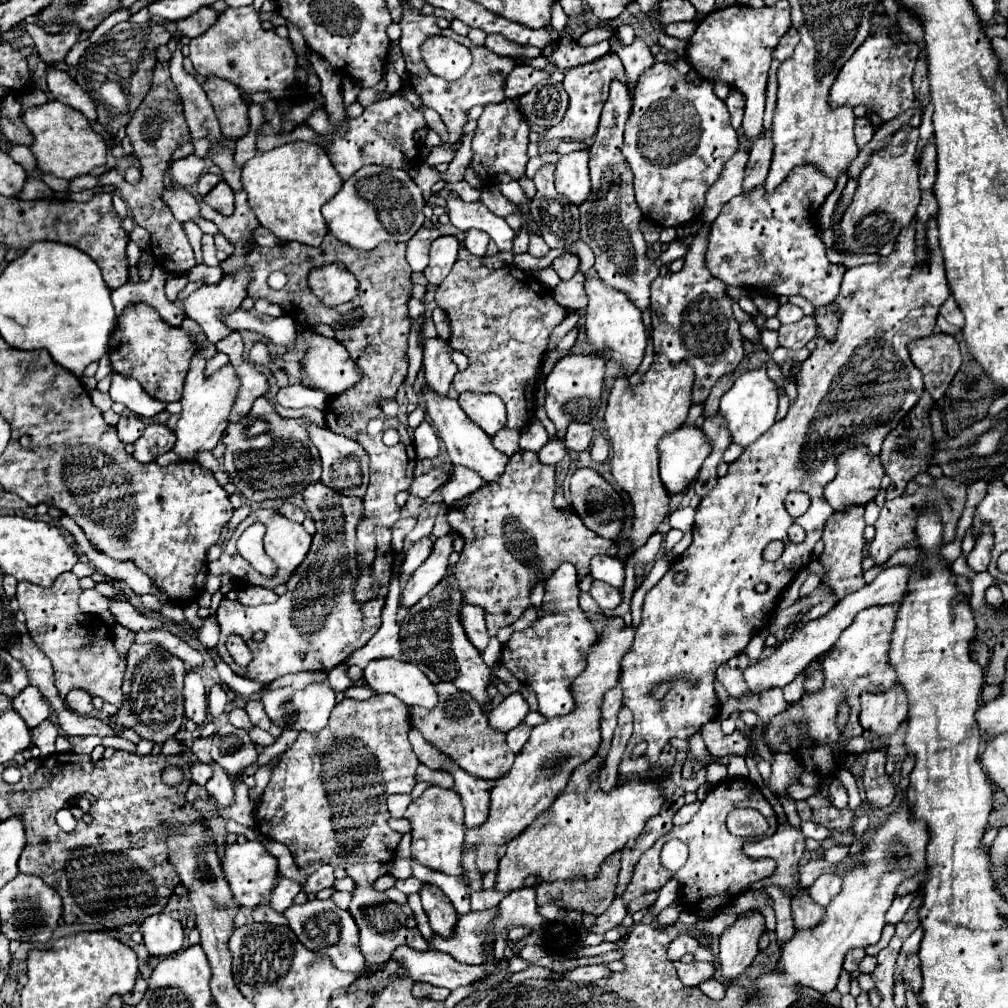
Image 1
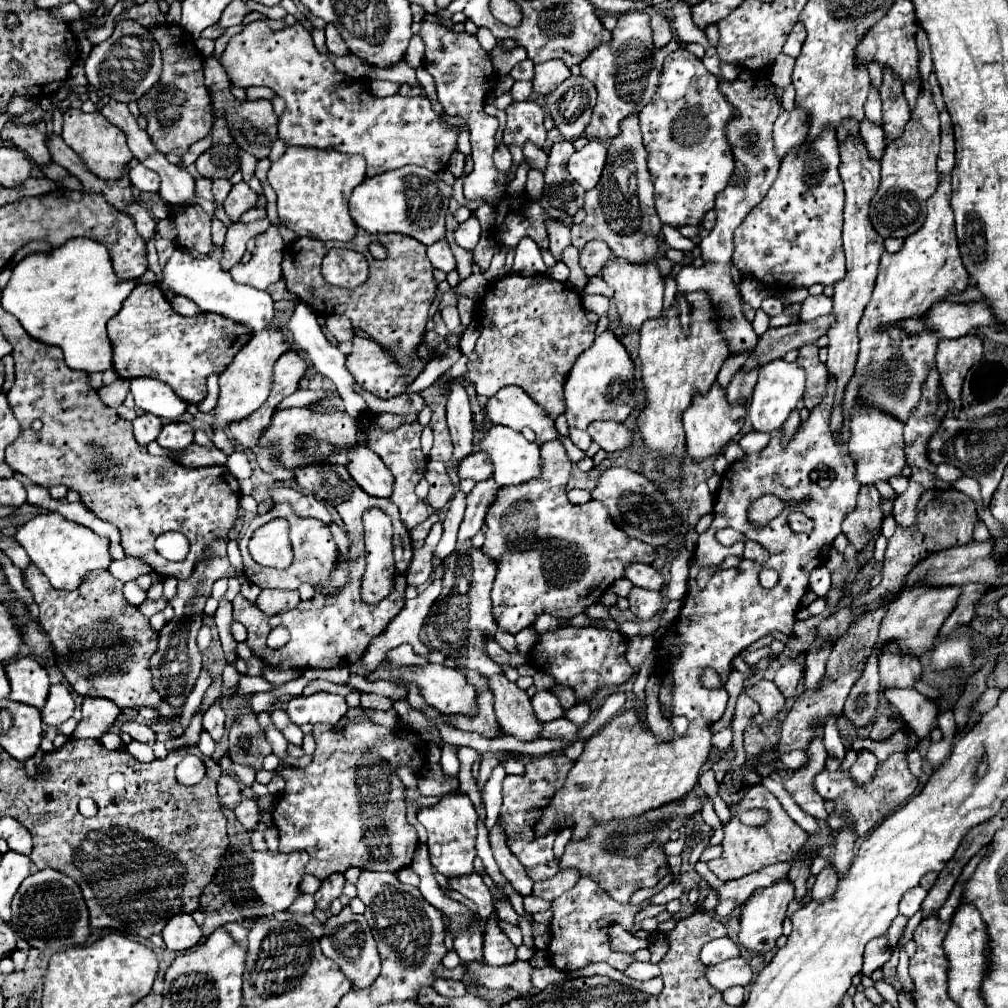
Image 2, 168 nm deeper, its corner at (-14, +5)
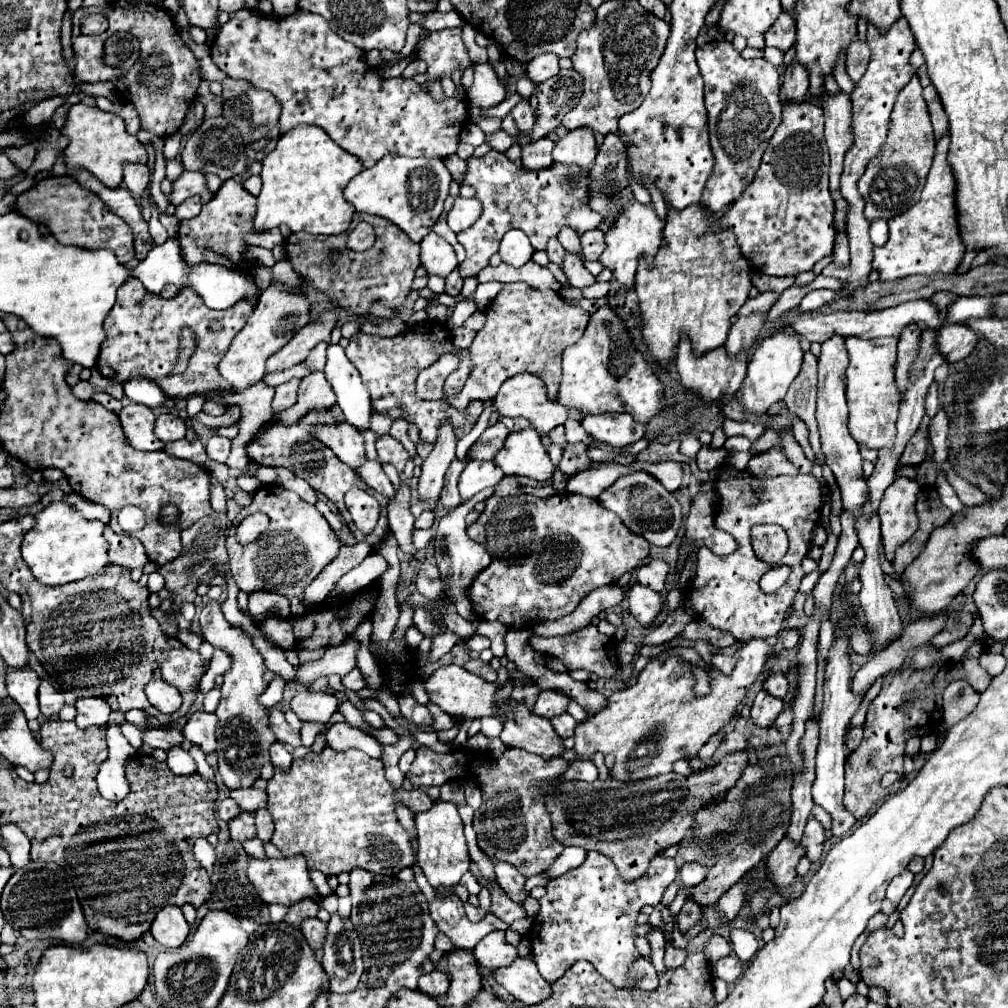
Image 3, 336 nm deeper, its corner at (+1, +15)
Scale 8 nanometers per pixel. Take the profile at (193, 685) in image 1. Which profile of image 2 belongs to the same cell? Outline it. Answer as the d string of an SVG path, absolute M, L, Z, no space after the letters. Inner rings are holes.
M219 703L209 705L203 713L203 729L207 729L215 741L223 737L223 723L225 723L225 713L221 705Z

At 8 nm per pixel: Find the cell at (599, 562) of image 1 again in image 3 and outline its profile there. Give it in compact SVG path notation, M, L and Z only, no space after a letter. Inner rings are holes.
M650 559L644 563L644 567L638 569L636 579L640 585L646 585L654 591L662 591L666 587L666 575L668 575L670 567L664 559Z

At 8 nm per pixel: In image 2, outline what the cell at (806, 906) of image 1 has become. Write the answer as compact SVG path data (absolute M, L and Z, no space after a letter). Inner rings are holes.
M827 867L817 875L817 881L815 881L813 889L811 889L811 899L815 899L815 901L827 899L827 897L831 897L835 893L835 889L837 889L837 875L835 875L835 871L831 867Z

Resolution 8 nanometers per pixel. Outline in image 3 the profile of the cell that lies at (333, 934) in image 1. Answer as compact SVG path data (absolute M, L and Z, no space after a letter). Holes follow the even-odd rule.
M340 915L330 917L322 967L330 977L328 981L332 993L356 991L364 965L360 939L350 919L340 919Z

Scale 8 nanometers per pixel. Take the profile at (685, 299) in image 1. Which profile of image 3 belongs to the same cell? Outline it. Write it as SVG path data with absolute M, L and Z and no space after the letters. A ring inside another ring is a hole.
M714 41L710 45L696 49L696 59L700 73L704 77L704 91L706 91L706 111L708 111L708 127L710 127L710 145L714 153L714 169L710 179L706 181L702 203L712 209L714 213L720 213L722 207L730 205L734 199L738 199L744 191L744 187L752 181L754 173L760 167L760 159L768 147L768 141L776 127L780 125L780 73L778 69L768 63L766 59L744 59L728 41Z

